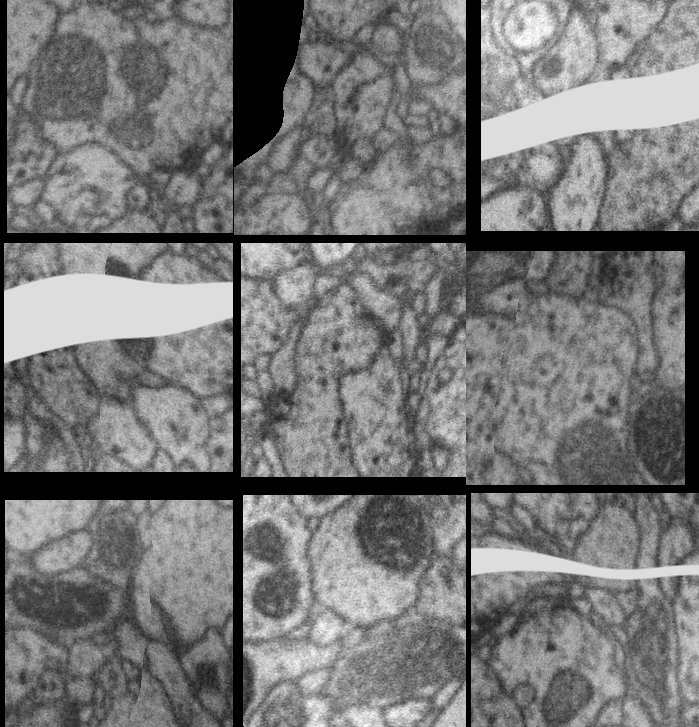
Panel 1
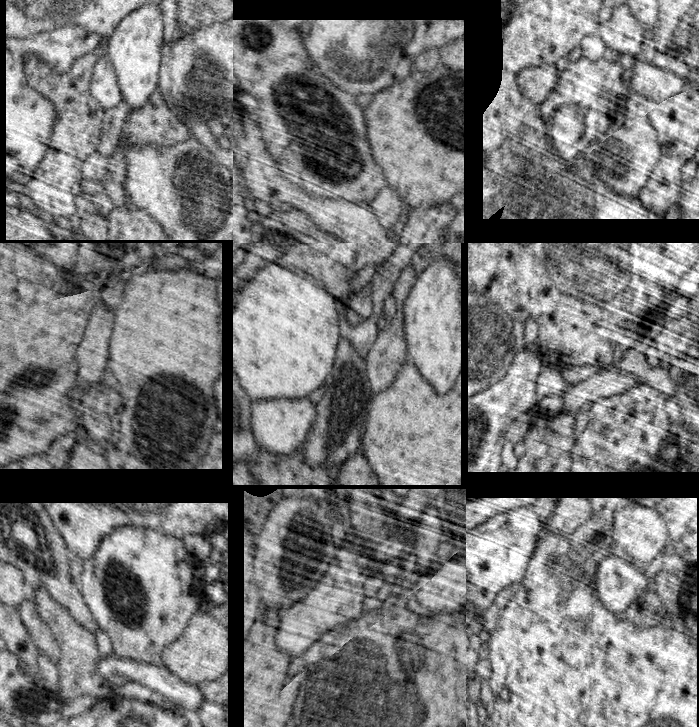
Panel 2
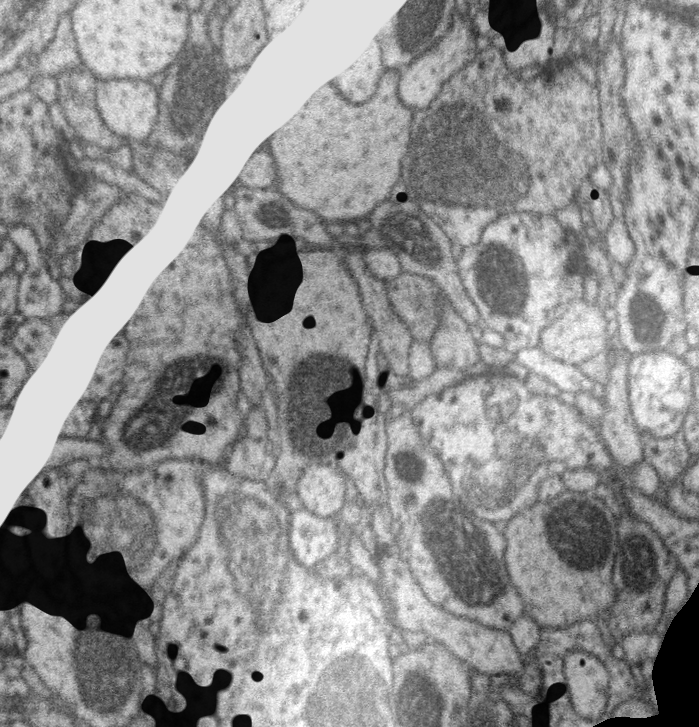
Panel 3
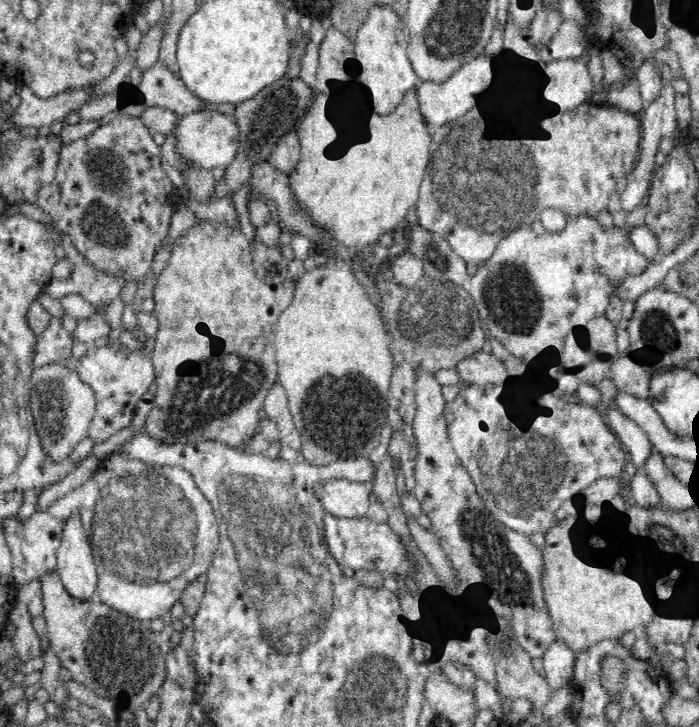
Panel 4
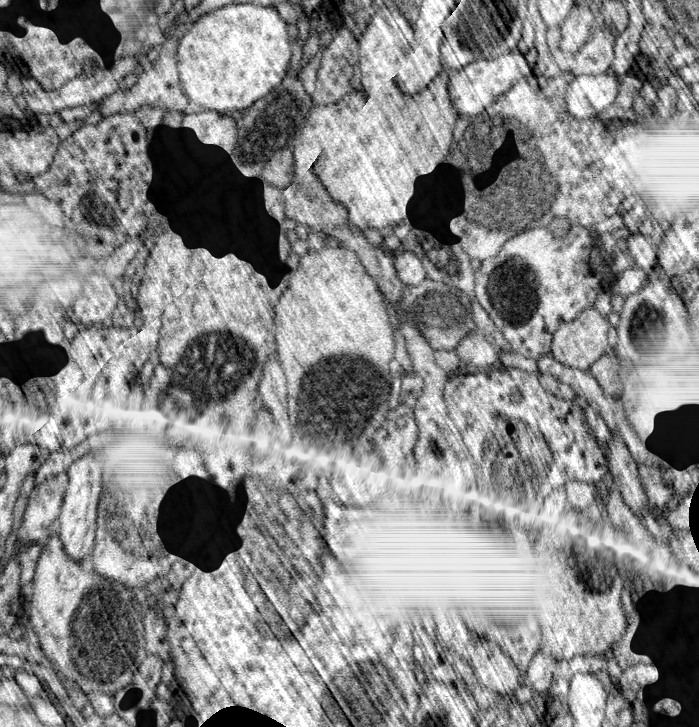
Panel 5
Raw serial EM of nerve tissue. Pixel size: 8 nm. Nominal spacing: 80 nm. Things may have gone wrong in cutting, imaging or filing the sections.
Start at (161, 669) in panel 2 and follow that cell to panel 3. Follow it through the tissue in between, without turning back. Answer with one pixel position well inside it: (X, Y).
(567, 376)

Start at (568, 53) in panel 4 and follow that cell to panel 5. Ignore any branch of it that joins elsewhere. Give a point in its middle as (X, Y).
(597, 57)

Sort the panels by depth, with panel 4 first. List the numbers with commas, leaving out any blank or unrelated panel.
4, 5, 3, 2, 1

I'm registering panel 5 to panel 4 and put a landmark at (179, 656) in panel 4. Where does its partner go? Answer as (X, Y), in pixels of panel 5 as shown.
(158, 639)

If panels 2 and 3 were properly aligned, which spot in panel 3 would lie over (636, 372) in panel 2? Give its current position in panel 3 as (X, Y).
(6, 73)

